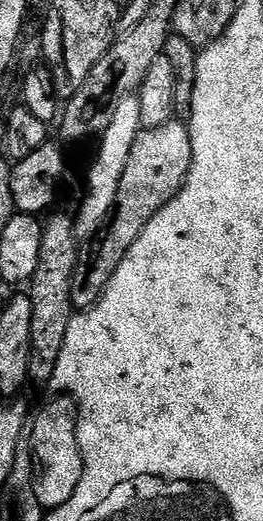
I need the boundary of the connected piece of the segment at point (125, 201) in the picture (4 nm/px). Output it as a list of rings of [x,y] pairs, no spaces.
[[[172,121],[157,125],[157,129],[144,127],[140,130],[137,141],[133,141],[125,173],[121,173],[121,189],[117,189],[111,218],[85,249],[80,250],[79,263],[75,266],[71,282],[72,308],[86,309],[103,296],[109,281],[113,281],[113,273],[117,273],[117,265],[125,261],[125,253],[133,249],[133,241],[141,237],[141,229],[145,229],[155,214],[177,197],[187,179],[192,157],[191,133],[186,122]]]

